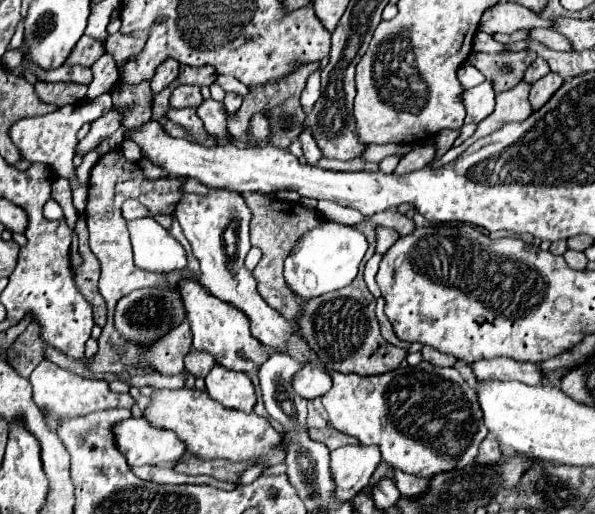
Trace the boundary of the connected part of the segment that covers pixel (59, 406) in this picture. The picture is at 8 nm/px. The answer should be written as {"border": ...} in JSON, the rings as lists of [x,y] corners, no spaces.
{"border":[[[41,361],[35,371],[29,377],[31,385],[33,385],[33,399],[35,405],[41,407],[41,413],[45,417],[47,427],[51,427],[51,431],[59,429],[59,423],[63,419],[73,419],[73,417],[83,417],[89,415],[93,411],[103,411],[103,409],[117,409],[117,407],[127,407],[131,409],[135,405],[135,399],[129,393],[113,393],[109,389],[109,383],[103,379],[85,379],[79,377],[73,371],[67,371],[51,361]]]}

